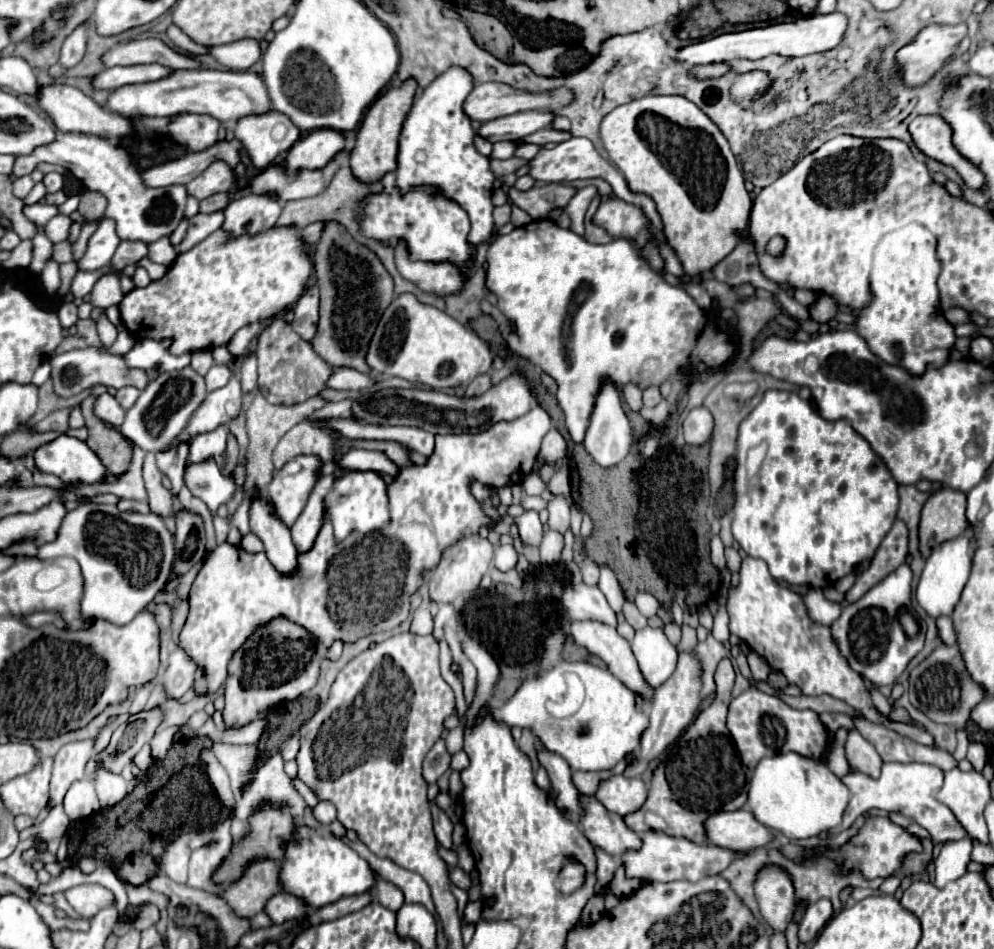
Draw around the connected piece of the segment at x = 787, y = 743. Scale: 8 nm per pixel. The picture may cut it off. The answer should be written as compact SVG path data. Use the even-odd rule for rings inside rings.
M754 686L730 702L728 730L736 742L742 762L748 768L754 768L764 756L786 752L796 752L806 758L822 760L824 752L828 750L828 732L816 712L790 708L778 696L770 696Z

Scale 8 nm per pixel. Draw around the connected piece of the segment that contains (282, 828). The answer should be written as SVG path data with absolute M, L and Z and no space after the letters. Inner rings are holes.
M264 806L250 818L248 838L234 844L232 854L222 862L222 866L214 874L214 880L226 886L230 878L238 878L242 862L246 862L246 858L254 858L254 854L278 860L278 854L282 854L282 846L278 846L278 842L282 842L282 838L290 838L290 830L294 830L294 820L286 808Z

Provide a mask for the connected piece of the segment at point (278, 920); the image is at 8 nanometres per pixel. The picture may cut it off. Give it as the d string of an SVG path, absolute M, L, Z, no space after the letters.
M276 892L264 906L264 912L272 920L272 924L284 924L292 918L302 918L306 912L310 912L308 906L302 906L298 898L290 898L290 894Z

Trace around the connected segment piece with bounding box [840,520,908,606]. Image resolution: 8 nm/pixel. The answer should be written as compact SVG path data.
M896 520L892 530L886 534L880 548L876 550L872 564L870 564L870 570L866 570L866 574L858 576L856 584L846 592L846 596L840 604L850 606L858 598L862 598L862 594L866 594L866 590L876 586L882 578L886 578L900 564L904 564L906 554L908 554L908 530L902 520Z

